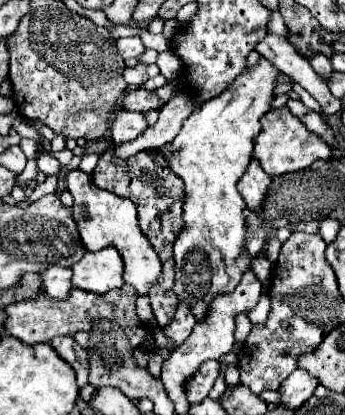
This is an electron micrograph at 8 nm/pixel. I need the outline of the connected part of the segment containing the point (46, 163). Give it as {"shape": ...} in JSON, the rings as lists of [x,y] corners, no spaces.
{"shape":[[[38,140],[38,168],[46,176],[54,176],[54,174],[58,174],[62,170],[62,164],[50,152],[44,150],[40,140]]]}

